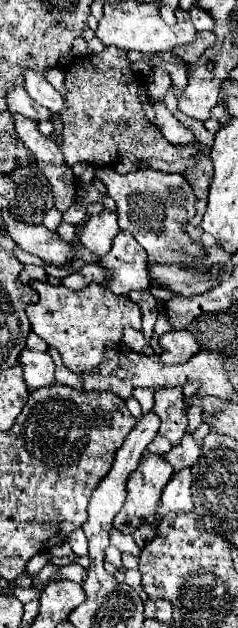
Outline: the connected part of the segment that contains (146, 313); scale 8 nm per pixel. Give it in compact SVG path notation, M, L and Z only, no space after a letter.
M129 292L129 298L139 304L141 314L143 314L143 334L149 340L153 334L153 324L157 320L159 314L159 304L157 300L151 296L151 292Z

